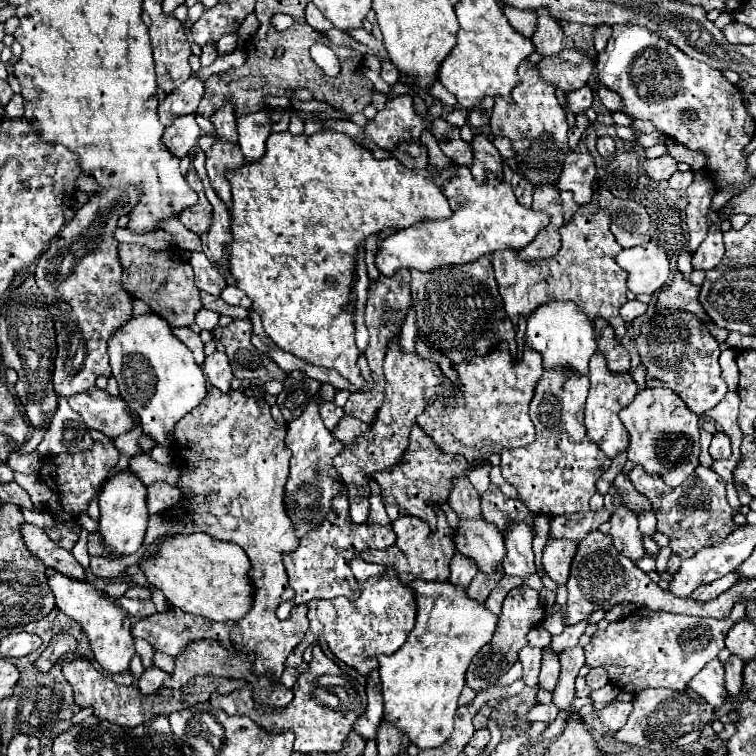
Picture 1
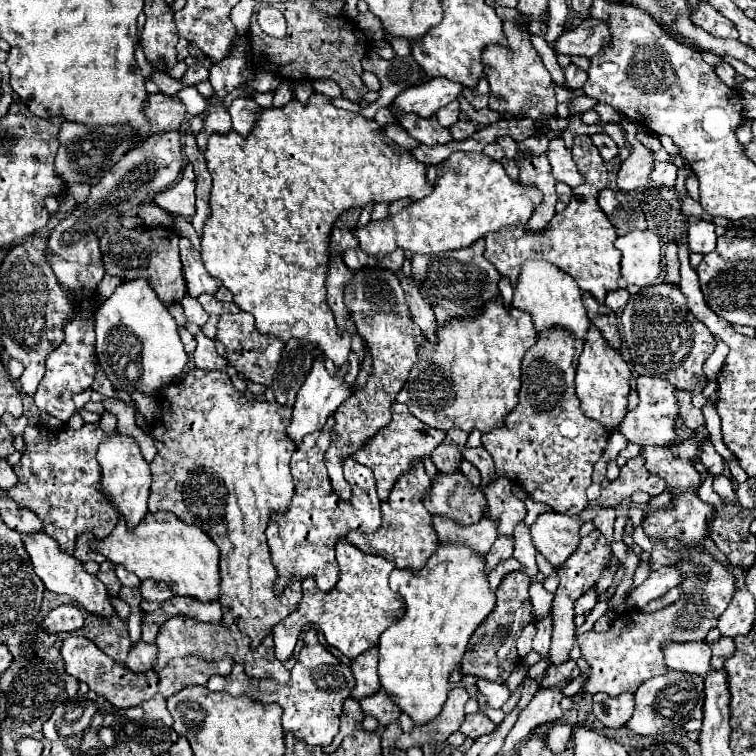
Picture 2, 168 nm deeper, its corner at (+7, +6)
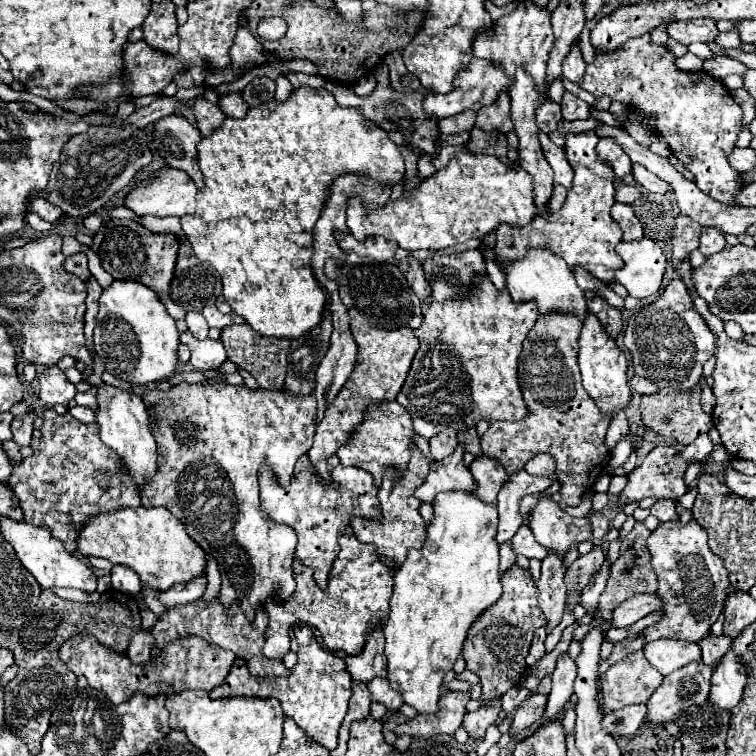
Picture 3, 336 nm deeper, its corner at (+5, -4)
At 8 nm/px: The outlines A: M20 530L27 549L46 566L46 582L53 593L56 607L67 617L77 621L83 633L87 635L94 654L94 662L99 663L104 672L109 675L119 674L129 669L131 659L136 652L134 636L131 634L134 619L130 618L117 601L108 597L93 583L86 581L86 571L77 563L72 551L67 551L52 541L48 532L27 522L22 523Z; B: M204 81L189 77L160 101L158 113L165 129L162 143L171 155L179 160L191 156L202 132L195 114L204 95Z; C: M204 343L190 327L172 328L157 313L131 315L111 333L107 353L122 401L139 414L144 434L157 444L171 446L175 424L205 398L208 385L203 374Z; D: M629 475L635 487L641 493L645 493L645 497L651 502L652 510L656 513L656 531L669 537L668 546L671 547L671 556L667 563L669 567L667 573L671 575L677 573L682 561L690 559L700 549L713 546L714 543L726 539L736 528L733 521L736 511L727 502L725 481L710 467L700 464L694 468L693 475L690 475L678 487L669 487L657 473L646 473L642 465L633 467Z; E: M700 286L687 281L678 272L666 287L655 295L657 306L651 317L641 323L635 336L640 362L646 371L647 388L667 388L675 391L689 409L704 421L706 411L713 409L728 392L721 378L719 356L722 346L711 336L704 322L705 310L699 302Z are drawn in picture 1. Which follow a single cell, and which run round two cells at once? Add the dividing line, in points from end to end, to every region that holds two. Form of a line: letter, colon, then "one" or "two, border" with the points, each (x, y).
A: two, border (46, 567), (50, 566), (70, 577), (85, 581)
B: two, border (194, 114), (182, 114), (171, 125), (165, 127)
C: two, border (173, 328), (172, 332), (174, 335), (192, 353), (193, 359), (201, 366)
D: one
E: two, border (657, 307), (680, 307), (693, 312), (704, 321)

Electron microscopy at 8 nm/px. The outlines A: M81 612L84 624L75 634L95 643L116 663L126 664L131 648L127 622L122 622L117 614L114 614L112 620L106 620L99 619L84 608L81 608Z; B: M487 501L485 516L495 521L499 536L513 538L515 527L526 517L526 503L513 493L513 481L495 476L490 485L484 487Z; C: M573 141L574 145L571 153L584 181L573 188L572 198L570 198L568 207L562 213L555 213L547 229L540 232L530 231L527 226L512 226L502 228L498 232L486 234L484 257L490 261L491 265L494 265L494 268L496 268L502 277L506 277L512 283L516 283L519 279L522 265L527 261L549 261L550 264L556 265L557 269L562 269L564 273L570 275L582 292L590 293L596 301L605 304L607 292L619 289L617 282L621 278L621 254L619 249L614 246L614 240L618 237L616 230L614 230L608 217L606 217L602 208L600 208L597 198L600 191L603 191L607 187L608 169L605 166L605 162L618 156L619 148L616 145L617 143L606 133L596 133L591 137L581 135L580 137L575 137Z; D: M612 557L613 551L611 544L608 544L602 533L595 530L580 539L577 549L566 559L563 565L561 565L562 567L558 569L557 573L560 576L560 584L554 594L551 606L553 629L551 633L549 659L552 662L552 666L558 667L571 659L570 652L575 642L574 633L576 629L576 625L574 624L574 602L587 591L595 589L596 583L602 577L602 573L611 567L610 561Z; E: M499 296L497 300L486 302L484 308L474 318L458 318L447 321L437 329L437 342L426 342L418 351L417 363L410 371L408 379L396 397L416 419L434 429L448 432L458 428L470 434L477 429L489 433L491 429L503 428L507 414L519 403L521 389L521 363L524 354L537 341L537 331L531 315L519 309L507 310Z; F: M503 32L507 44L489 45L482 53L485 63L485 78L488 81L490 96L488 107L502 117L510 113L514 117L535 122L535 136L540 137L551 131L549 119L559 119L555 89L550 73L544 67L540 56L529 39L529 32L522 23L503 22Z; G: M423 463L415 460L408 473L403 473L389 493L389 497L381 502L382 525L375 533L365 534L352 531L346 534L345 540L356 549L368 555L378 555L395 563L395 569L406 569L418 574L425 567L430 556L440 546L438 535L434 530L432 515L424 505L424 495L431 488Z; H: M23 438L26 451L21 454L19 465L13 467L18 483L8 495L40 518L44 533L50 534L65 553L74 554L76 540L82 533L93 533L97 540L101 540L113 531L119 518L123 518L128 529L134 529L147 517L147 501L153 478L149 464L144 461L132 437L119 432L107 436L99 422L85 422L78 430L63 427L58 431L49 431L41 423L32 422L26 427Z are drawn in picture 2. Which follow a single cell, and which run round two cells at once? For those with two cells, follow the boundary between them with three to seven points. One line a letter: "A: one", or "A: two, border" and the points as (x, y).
A: one
B: one
C: two, border (591, 137), (590, 140), (605, 161)
D: one
E: one
F: one
G: one
H: two, border (106, 435), (95, 455), (100, 470), (98, 488), (119, 517)

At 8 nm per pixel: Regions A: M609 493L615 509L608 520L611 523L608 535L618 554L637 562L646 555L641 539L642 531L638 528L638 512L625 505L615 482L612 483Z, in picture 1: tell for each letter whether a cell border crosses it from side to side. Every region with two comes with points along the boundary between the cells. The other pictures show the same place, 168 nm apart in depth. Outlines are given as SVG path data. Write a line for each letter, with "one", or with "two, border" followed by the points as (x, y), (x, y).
A: one

